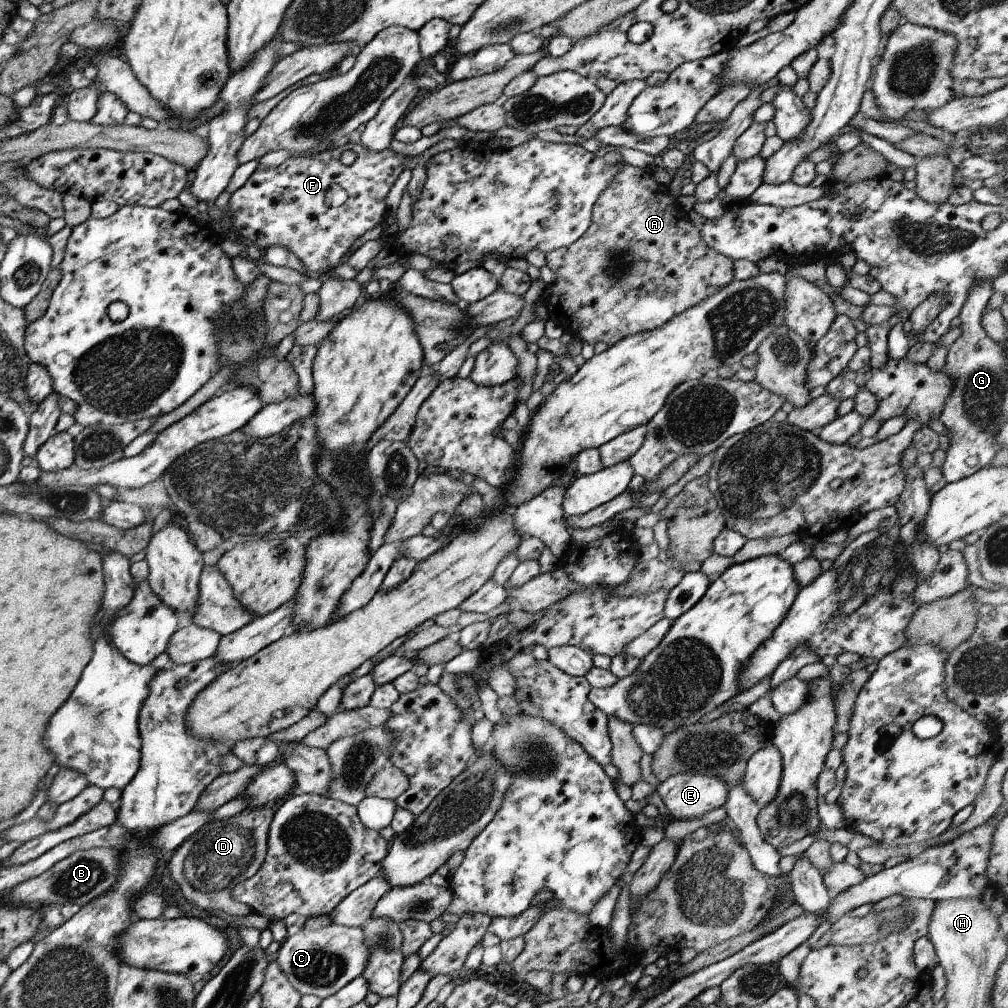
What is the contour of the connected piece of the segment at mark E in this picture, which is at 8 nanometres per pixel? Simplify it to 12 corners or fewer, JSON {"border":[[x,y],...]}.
{"border":[[677,773],[655,791],[675,820],[722,806],[719,777]]}

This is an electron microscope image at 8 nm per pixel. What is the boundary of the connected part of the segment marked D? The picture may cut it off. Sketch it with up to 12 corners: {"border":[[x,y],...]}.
{"border":[[275,806],[209,821],[166,857],[199,910],[245,916],[231,889],[266,855]]}

